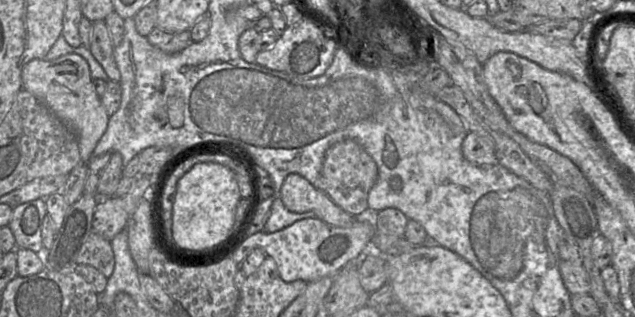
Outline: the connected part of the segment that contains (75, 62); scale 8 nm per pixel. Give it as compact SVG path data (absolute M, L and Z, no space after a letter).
M67 54L49 61L34 59L24 65L21 78L22 89L35 96L75 132L81 160L88 163L109 122L109 115L95 91L88 62L78 54Z

